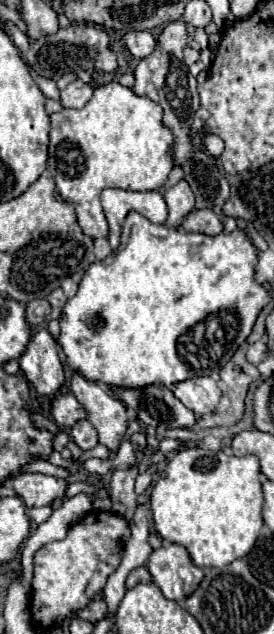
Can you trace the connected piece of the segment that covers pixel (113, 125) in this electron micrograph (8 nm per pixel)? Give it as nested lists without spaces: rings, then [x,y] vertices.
[[[116,80],[104,82],[102,86],[94,88],[92,98],[82,108],[64,108],[52,114],[52,132],[50,132],[50,158],[48,158],[48,172],[56,180],[58,196],[70,202],[76,208],[78,222],[82,230],[92,236],[108,236],[108,222],[106,216],[100,216],[100,192],[104,188],[124,188],[124,190],[158,190],[168,180],[172,170],[172,144],[174,136],[162,124],[164,110],[154,100],[146,96],[136,96],[132,88],[122,86]]]

